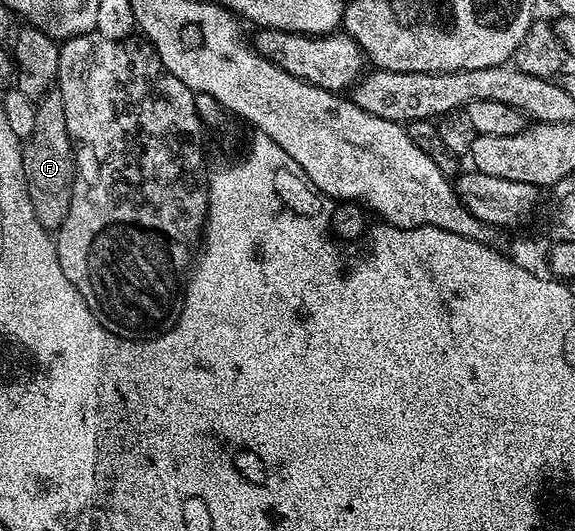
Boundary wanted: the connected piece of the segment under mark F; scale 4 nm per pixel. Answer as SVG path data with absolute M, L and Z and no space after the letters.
M52 88L35 103L33 132L23 142L23 167L25 184L29 188L29 200L33 200L33 212L47 230L58 231L69 216L69 204L73 204L75 187L75 143L65 124L65 100L63 93Z

